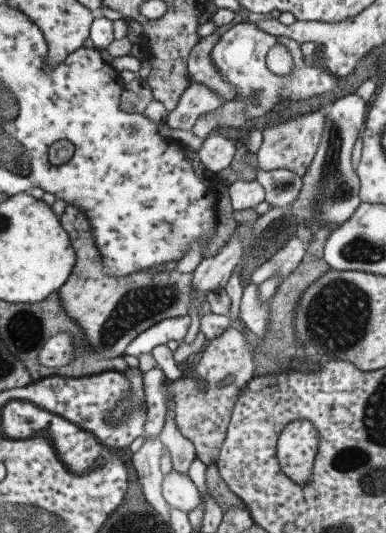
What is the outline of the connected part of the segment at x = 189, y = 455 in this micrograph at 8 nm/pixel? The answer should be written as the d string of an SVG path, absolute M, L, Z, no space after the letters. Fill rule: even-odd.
M170 400L168 402L165 425L160 432L159 438L171 455L173 469L176 469L182 475L188 475L188 469L190 469L190 465L192 465L192 461L194 461L197 455L194 443L180 433L174 417L174 400Z

